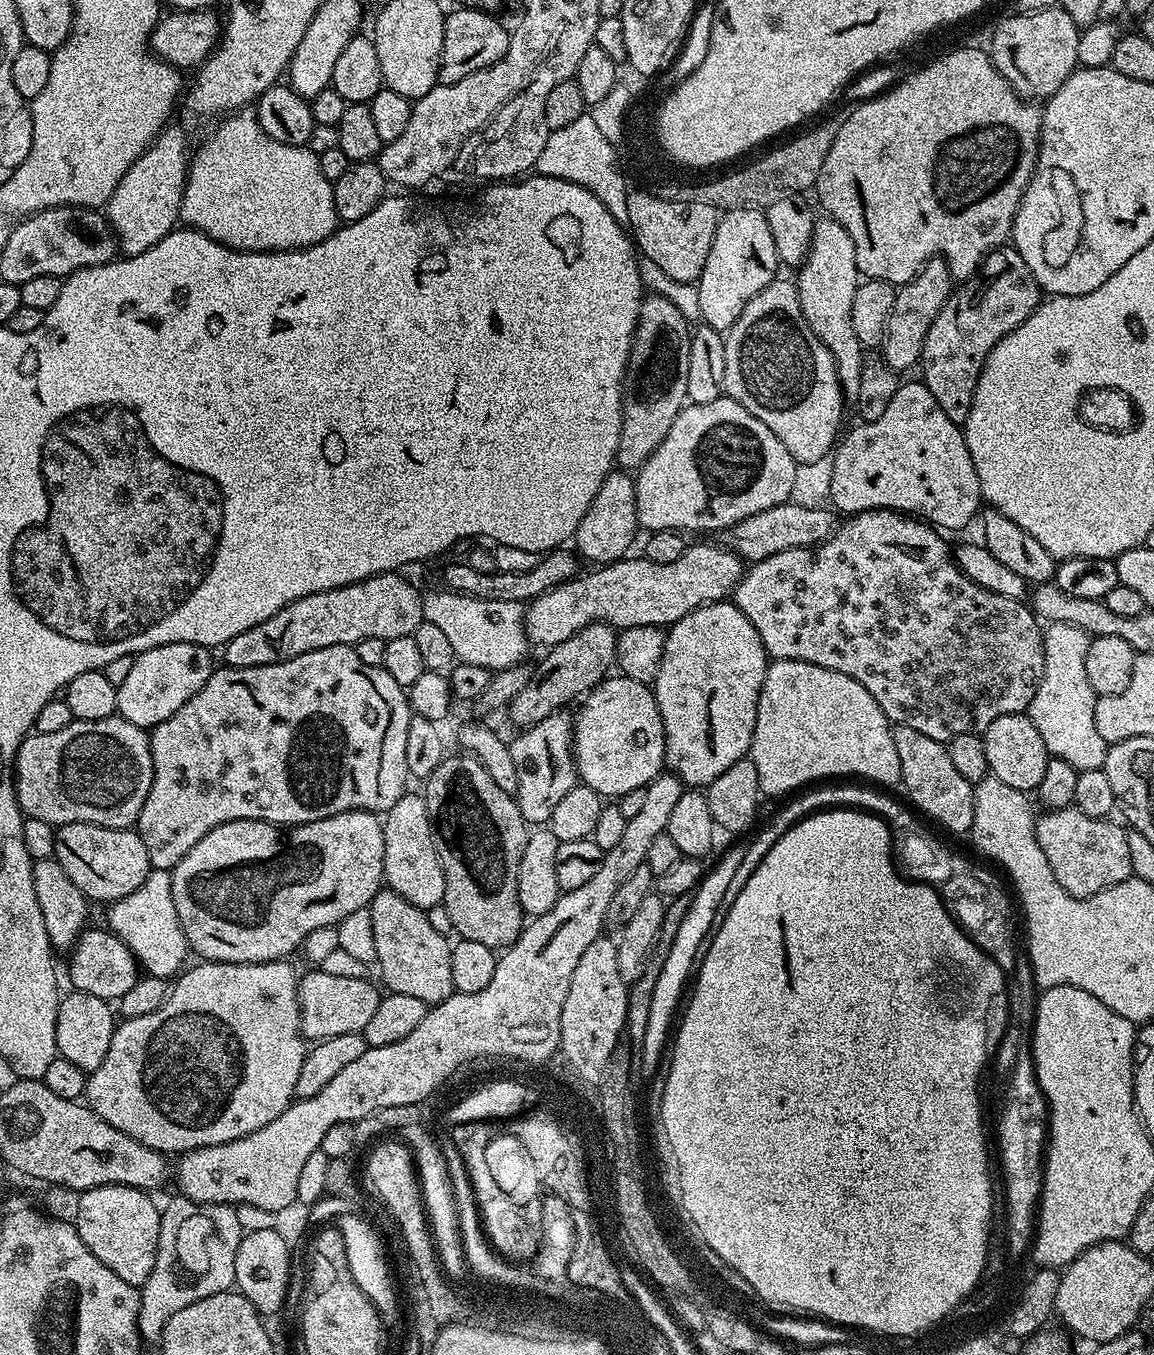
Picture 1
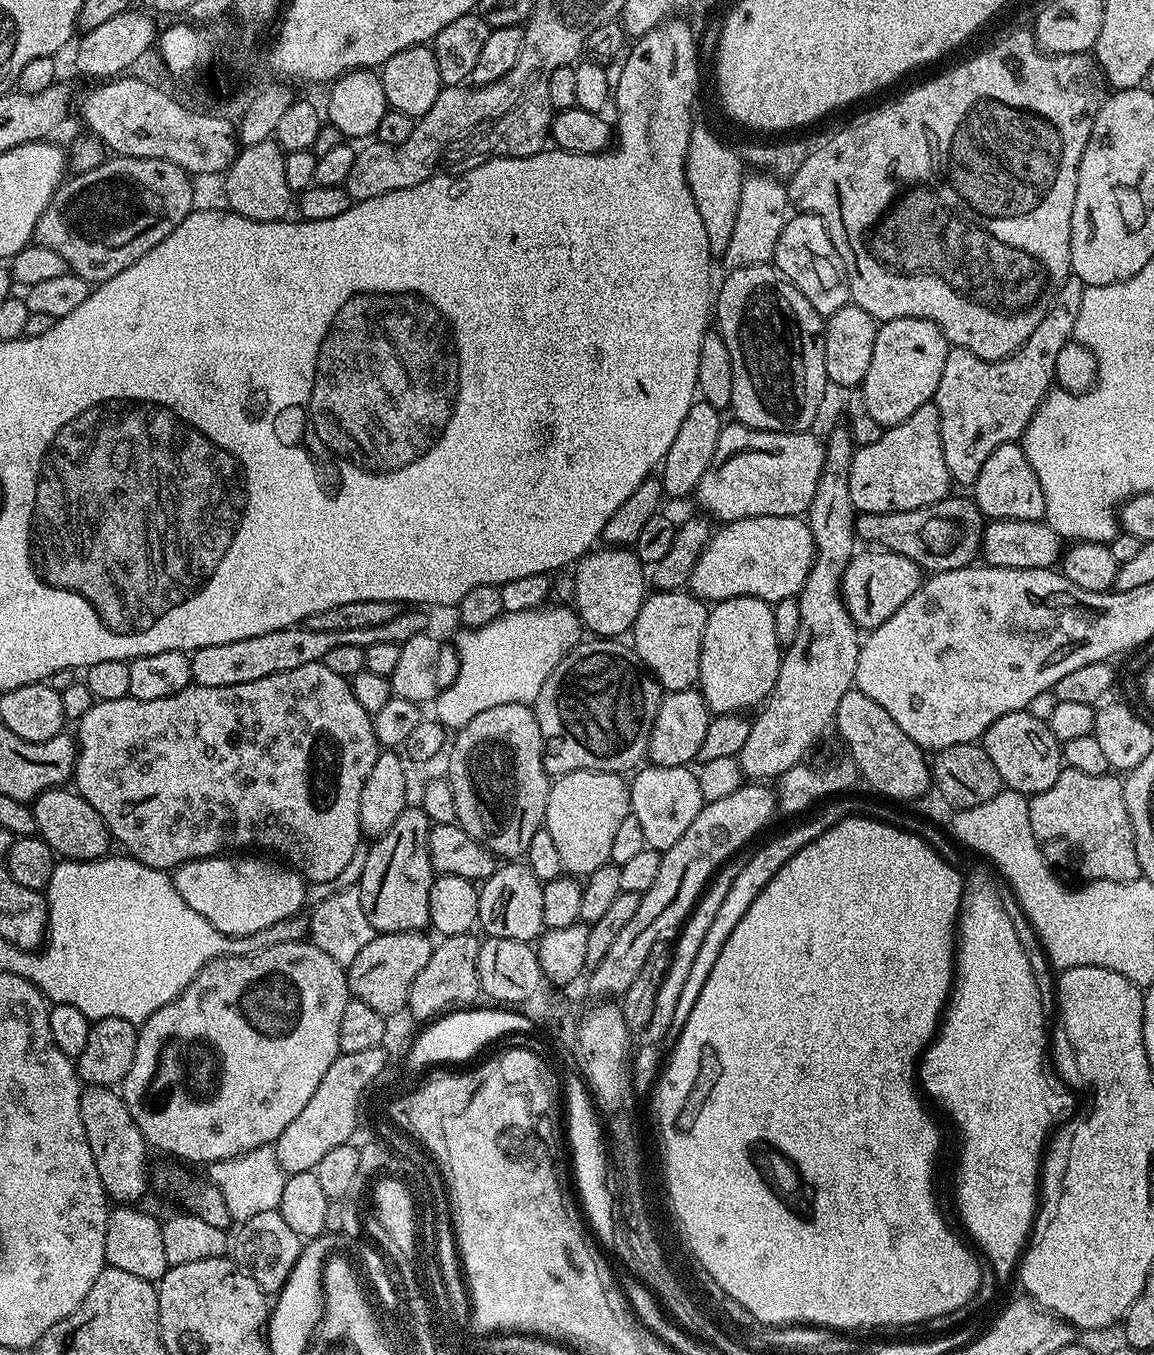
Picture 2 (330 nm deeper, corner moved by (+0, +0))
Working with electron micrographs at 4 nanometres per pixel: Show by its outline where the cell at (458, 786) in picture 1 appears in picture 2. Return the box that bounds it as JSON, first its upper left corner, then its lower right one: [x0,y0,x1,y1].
[446,704,550,857]

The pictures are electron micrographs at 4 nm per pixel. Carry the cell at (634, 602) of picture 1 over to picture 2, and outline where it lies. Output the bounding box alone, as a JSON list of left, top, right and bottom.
[686,516,816,606]

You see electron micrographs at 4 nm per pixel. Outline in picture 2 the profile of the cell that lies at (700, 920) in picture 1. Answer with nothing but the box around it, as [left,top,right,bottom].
[630,852,749,1092]

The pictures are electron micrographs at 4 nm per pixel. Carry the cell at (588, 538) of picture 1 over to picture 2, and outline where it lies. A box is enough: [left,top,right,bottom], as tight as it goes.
[572,546,646,638]

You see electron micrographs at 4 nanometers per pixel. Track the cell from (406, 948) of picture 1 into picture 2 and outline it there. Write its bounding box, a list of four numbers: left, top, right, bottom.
[358,806,434,934]

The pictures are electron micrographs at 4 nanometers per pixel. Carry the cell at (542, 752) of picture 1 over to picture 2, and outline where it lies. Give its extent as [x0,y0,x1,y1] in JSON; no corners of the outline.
[534,638,662,777]

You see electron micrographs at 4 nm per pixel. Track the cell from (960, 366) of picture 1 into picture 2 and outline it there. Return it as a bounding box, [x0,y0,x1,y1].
[934,276,1085,485]

